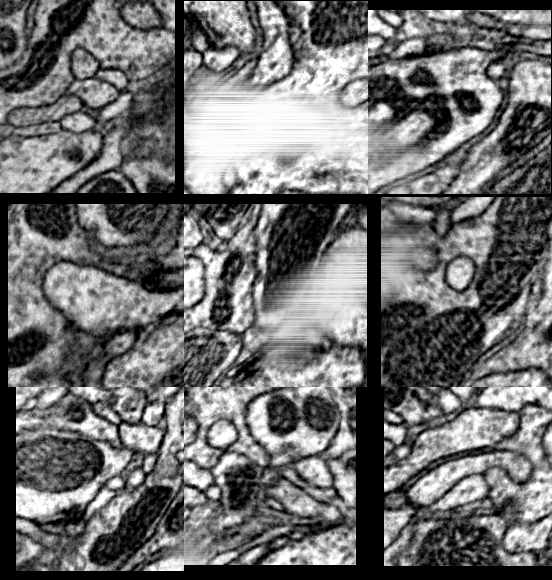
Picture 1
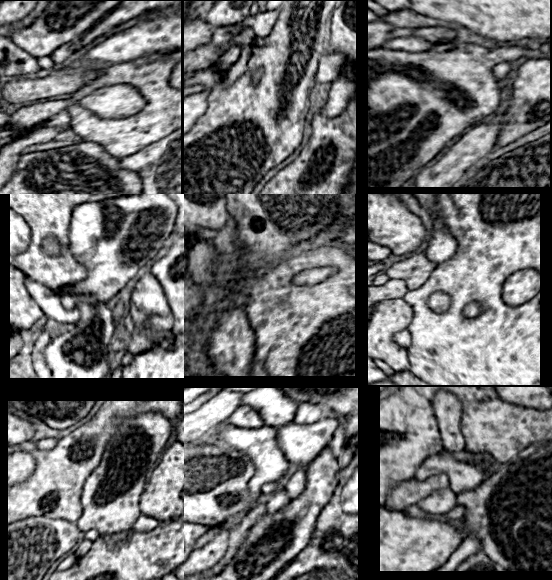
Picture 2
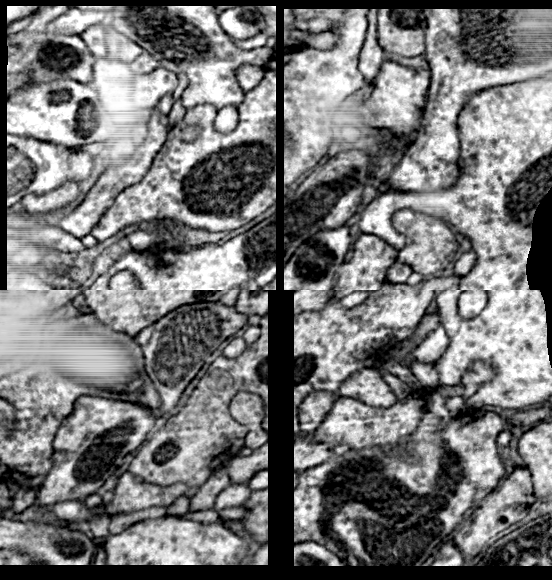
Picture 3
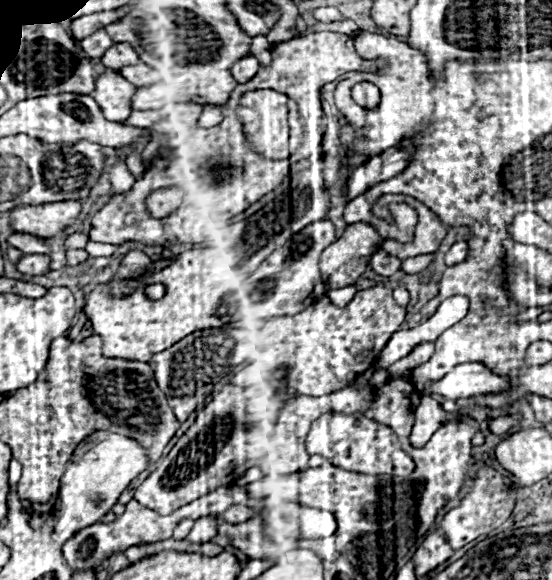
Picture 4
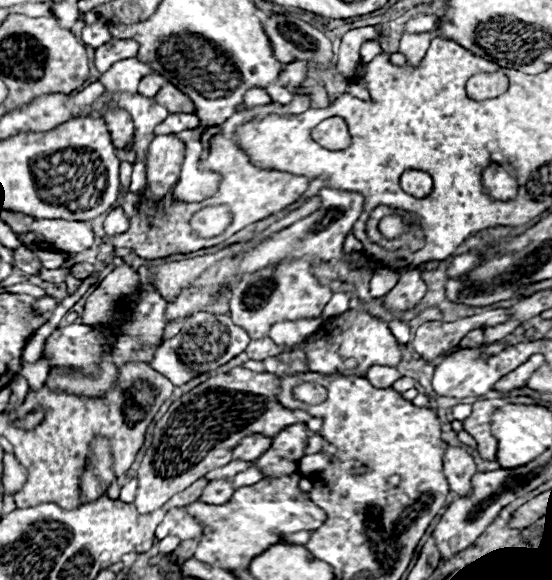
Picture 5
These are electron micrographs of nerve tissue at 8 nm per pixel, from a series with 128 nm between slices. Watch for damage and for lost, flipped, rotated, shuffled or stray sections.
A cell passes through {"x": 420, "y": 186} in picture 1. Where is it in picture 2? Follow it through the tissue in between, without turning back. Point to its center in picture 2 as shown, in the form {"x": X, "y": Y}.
{"x": 479, "y": 143}

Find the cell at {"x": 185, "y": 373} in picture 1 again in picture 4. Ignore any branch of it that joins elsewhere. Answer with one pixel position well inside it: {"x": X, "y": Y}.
{"x": 194, "y": 367}

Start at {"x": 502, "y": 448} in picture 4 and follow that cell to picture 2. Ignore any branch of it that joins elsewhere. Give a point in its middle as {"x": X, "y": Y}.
{"x": 544, "y": 89}

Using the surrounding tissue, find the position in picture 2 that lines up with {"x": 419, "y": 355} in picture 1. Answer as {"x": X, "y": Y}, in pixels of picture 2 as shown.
{"x": 220, "y": 152}

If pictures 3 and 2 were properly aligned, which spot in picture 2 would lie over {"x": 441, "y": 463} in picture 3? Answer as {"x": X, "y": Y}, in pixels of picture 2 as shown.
{"x": 410, "y": 90}

